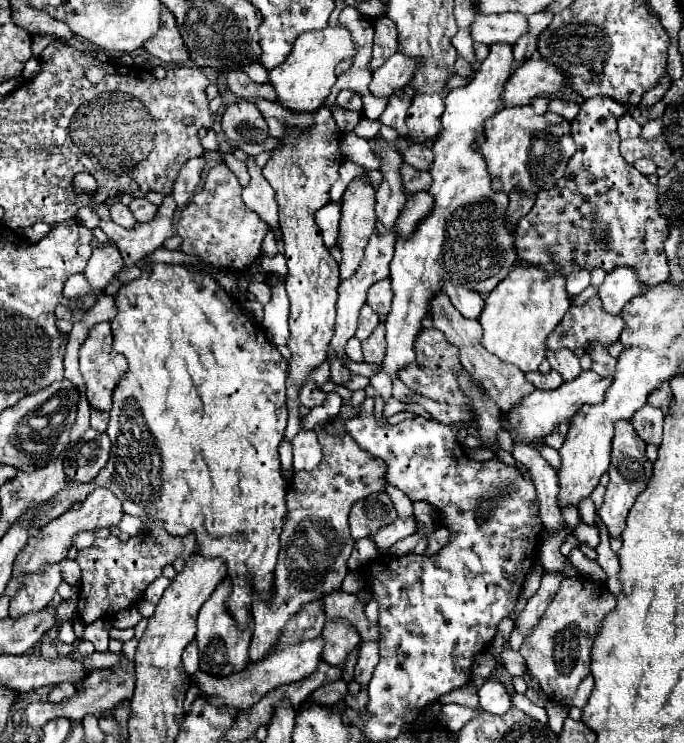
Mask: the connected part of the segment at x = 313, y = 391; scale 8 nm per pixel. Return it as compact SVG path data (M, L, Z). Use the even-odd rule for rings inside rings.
M308 381L306 385L300 387L300 393L298 393L298 399L304 407L316 407L316 405L322 405L324 399L326 399L326 393L318 391L318 387L314 387L312 381Z

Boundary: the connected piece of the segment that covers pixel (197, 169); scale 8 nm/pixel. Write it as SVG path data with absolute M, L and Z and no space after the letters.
M196 157L196 159L190 159L180 169L180 175L178 175L178 179L174 183L174 191L172 191L174 201L178 203L178 207L184 207L192 199L198 183L200 183L204 165L206 165L206 159L204 157Z

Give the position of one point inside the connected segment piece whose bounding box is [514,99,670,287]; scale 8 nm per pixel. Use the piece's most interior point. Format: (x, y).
(591, 218)

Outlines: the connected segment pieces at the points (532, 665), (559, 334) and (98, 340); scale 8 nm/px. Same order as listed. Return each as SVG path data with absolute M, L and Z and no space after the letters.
M580 575L566 577L538 625L526 635L520 655L524 657L528 671L540 681L542 691L550 695L550 699L556 699L556 703L566 707L572 705L576 687L590 675L590 649L596 639L598 625L614 607L616 599L604 583L596 583Z
M592 297L582 307L572 307L570 317L564 317L548 335L548 349L586 349L590 341L612 345L624 323L620 317L606 315L598 297Z
M100 323L90 331L90 337L86 339L84 347L80 349L80 371L86 381L86 397L90 401L90 407L100 409L100 411L110 411L112 409L112 393L118 385L118 381L128 373L128 363L126 359L114 351L112 347L112 331L110 323Z

